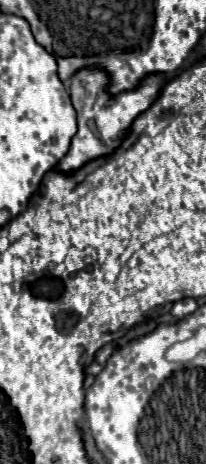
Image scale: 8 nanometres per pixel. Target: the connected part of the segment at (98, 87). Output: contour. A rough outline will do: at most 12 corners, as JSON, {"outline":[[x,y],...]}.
{"outline":[[104,71],[72,77],[78,133],[58,169],[112,153],[164,75],[110,95]]}

